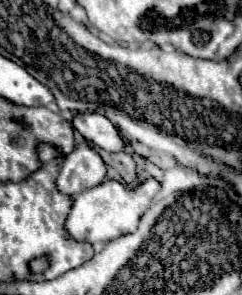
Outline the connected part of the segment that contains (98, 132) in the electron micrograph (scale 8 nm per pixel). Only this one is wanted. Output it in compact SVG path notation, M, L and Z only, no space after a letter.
M102 113L74 115L70 119L70 123L86 141L90 141L106 151L120 151L122 149L124 141L118 135L118 129Z

